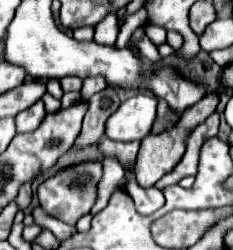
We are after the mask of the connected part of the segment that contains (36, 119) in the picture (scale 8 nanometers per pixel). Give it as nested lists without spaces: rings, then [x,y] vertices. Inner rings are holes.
[[[42,100],[34,102],[30,108],[22,110],[22,112],[16,116],[16,130],[18,130],[18,132],[34,132],[34,130],[42,124],[42,120],[44,120],[46,114],[48,114],[48,112],[46,112],[46,108],[44,108],[44,102],[42,102]]]

